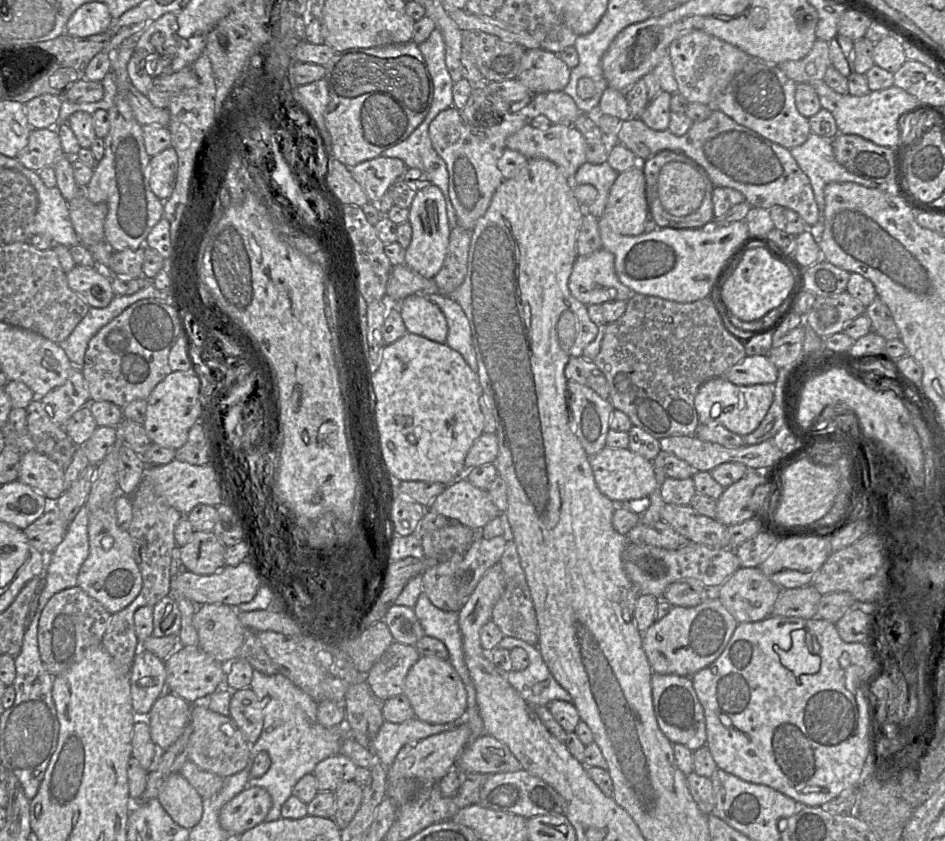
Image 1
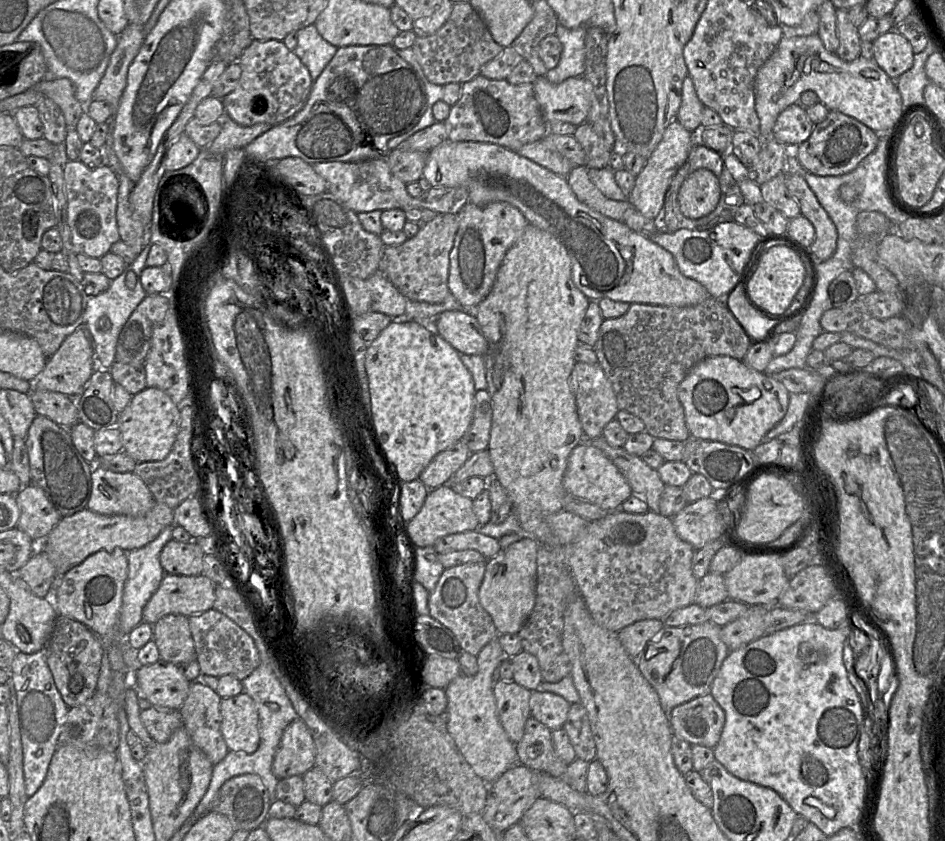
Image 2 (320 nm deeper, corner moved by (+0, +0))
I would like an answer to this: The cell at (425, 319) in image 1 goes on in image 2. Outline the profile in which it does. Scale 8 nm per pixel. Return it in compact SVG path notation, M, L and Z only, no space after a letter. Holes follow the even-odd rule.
M444 311L433 321L433 329L459 354L485 356L488 351L481 326L469 312Z

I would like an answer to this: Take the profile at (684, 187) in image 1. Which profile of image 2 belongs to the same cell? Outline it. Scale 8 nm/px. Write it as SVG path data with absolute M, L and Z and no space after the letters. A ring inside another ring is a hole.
M700 168L684 180L679 189L678 202L685 217L699 219L715 210L720 196L719 179L712 171Z

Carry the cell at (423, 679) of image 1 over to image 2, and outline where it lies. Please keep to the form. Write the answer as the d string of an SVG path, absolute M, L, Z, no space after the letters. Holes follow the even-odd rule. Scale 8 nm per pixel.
M496 636L477 655L478 672L474 676L460 674L444 689L447 697L447 730L465 760L488 785L518 763L516 744L510 740L499 721L493 692L497 682L493 680L493 672L504 658L504 651Z

